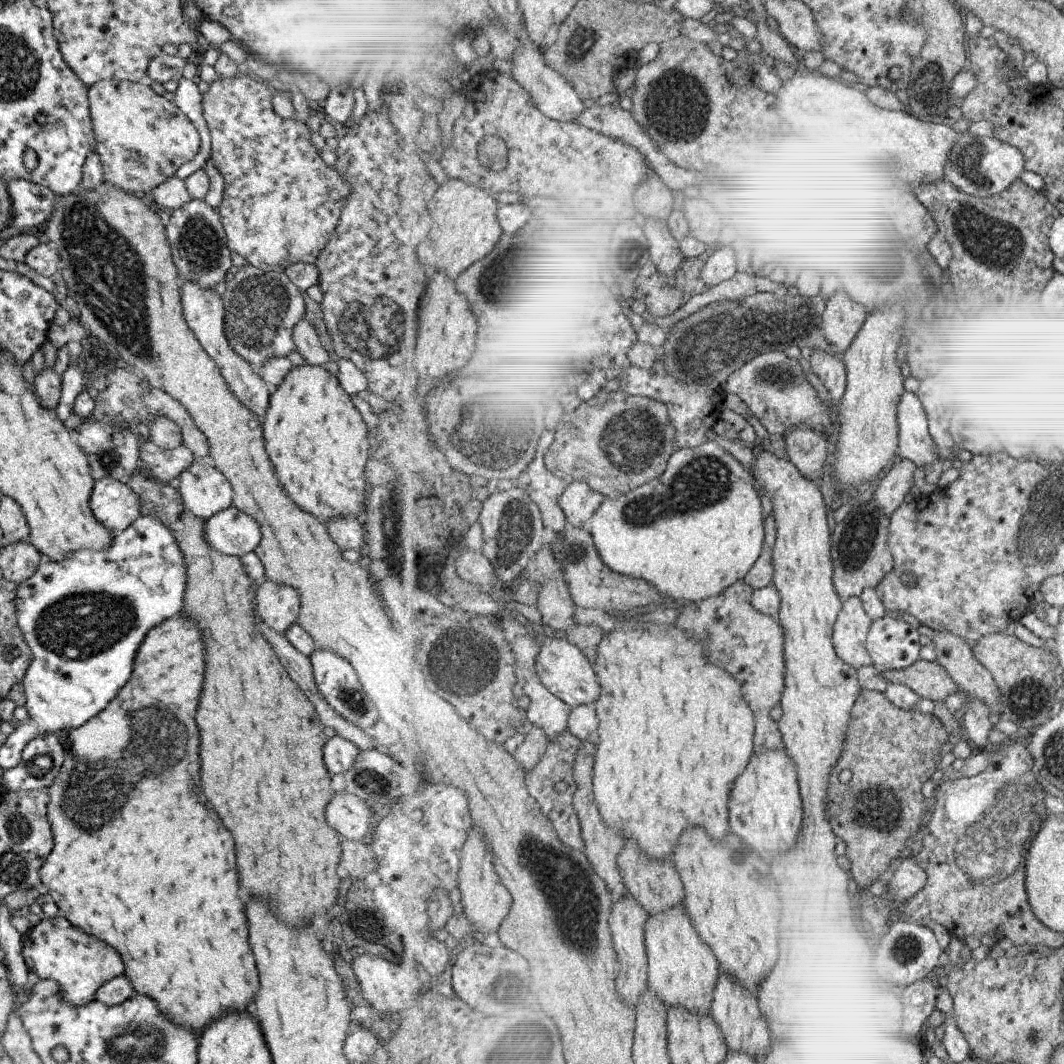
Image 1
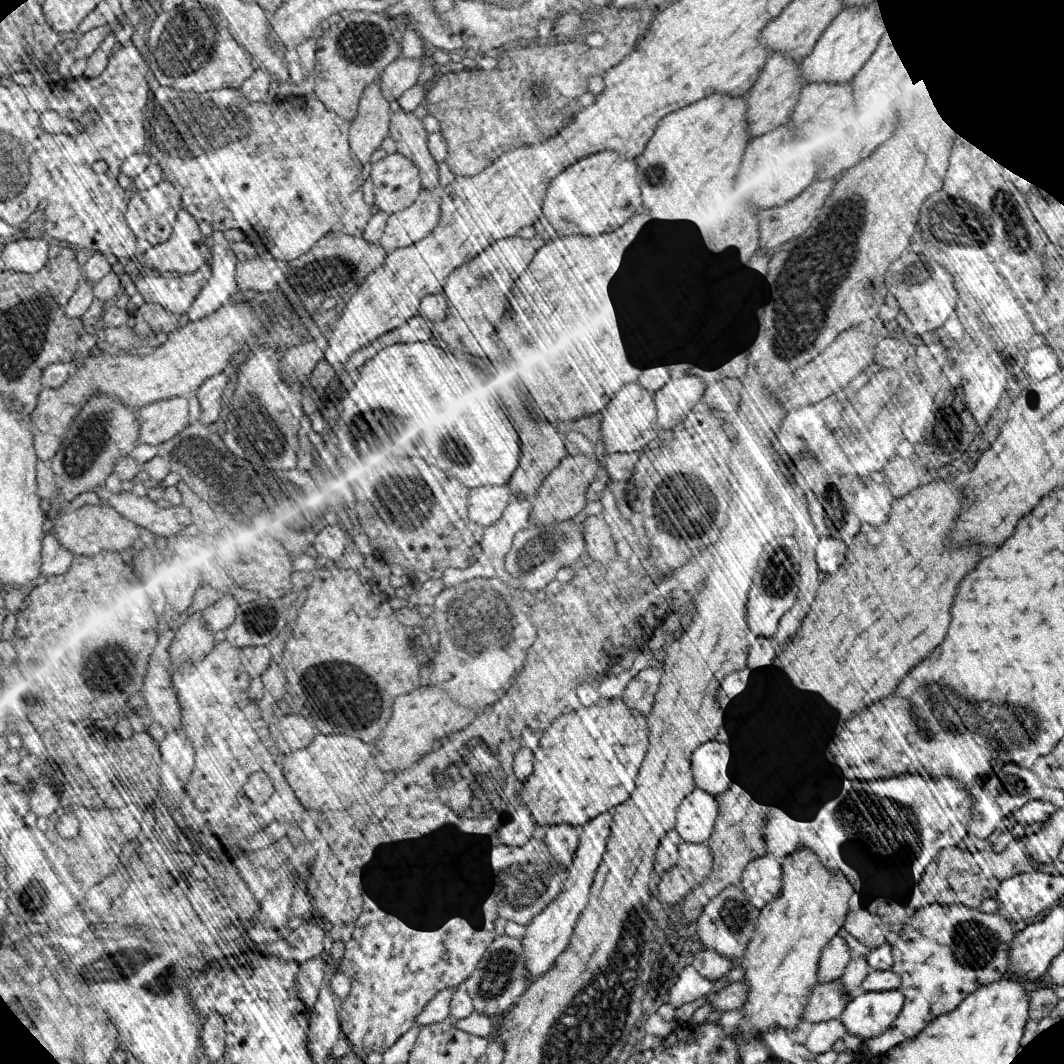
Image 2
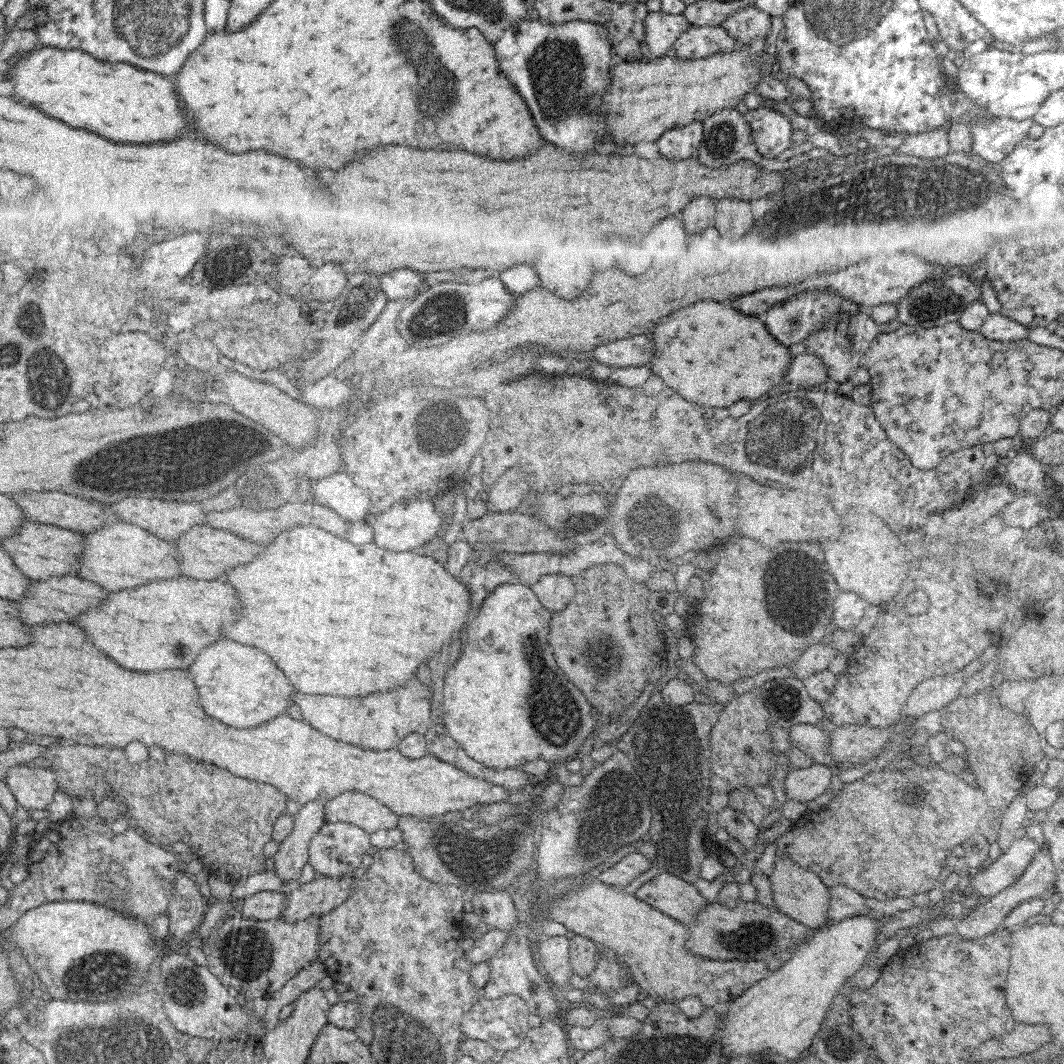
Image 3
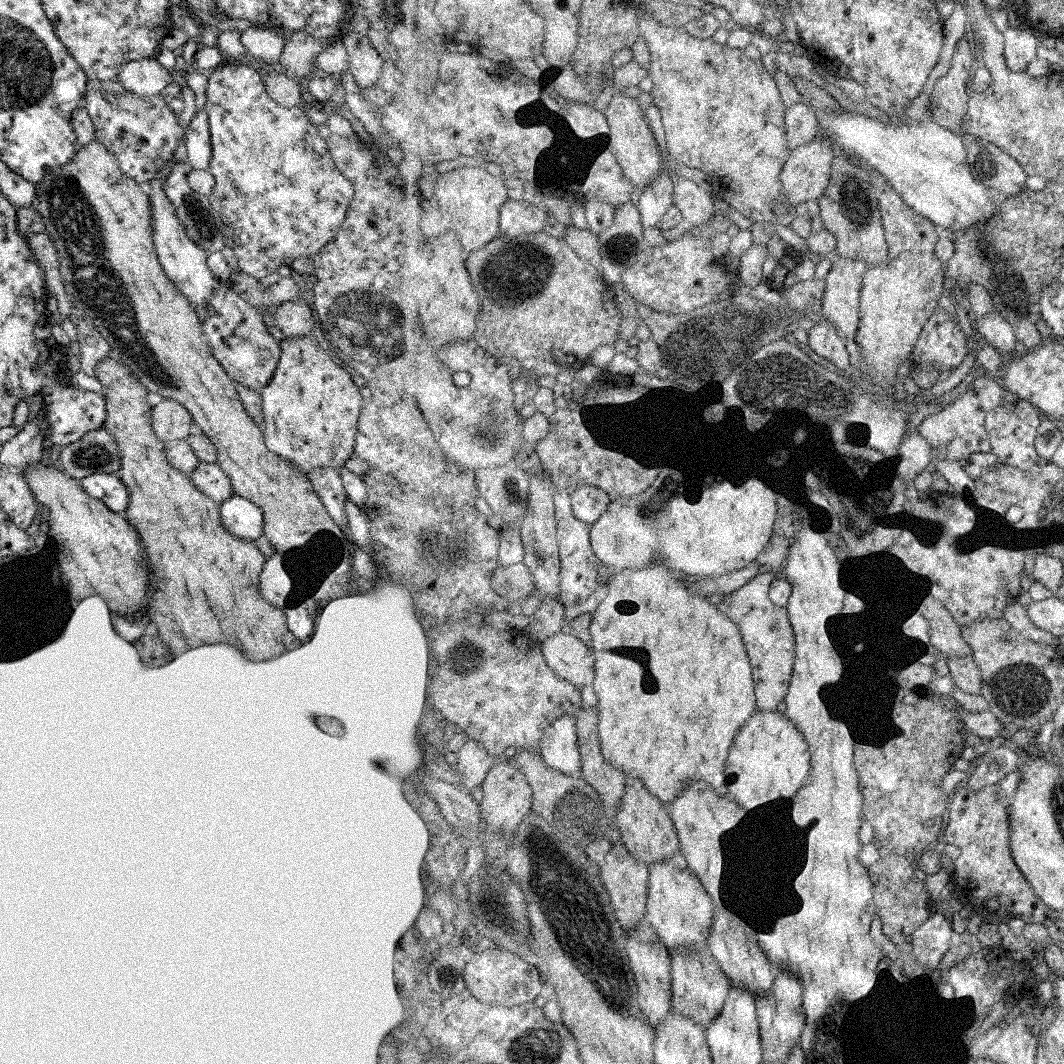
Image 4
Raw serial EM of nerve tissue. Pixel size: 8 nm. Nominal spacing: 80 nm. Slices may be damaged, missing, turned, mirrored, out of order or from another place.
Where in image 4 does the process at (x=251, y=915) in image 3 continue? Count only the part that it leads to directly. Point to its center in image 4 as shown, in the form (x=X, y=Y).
(x=966, y=672)

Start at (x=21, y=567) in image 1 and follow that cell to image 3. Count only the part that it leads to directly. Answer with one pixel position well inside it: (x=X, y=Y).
(x=661, y=29)

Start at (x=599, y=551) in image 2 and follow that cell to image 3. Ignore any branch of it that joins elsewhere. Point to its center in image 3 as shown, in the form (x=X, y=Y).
(x=504, y=497)

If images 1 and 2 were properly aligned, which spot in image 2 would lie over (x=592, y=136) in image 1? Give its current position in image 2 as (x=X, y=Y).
(x=185, y=716)

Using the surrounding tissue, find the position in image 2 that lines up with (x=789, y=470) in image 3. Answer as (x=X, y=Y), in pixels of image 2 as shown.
(x=443, y=764)

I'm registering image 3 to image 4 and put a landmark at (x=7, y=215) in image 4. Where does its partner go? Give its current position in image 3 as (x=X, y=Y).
(x=979, y=123)

